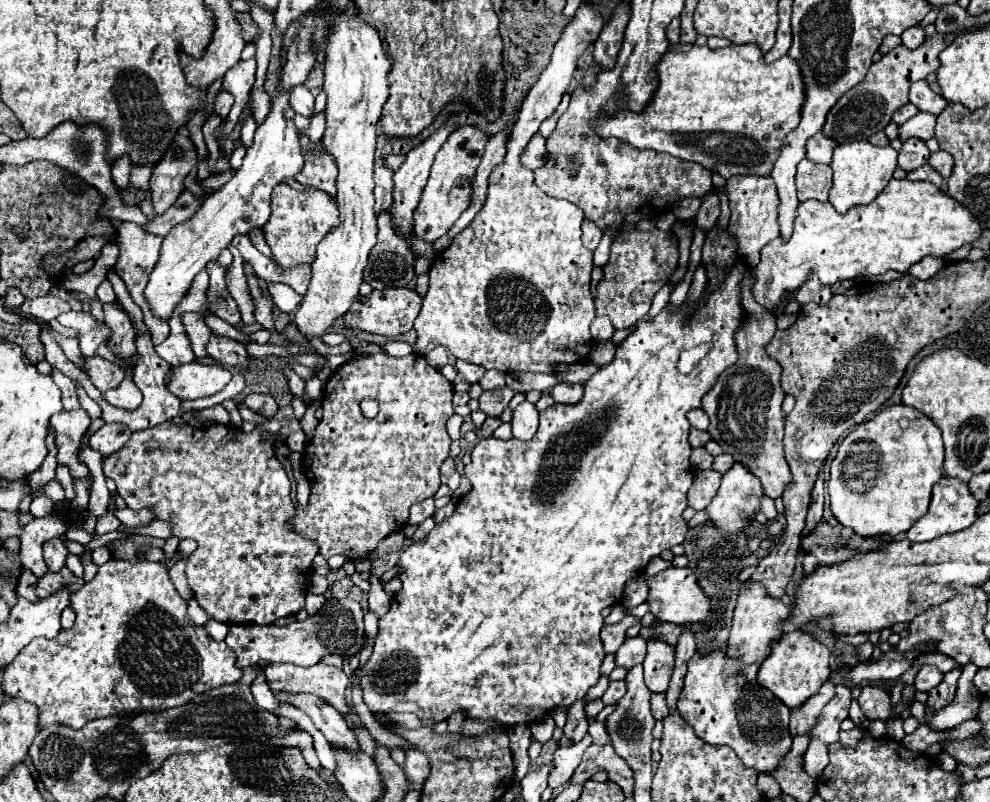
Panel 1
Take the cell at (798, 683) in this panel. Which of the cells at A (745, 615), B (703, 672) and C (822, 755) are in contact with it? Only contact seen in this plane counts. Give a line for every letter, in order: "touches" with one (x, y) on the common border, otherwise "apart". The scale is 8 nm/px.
A: touches (771, 648)
B: touches (770, 691)
C: apart

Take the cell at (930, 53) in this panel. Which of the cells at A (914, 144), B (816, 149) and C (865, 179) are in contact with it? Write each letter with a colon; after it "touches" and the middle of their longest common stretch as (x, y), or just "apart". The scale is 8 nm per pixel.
A: apart
B: touches (830, 137)
C: touches (853, 141)

